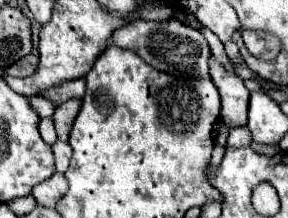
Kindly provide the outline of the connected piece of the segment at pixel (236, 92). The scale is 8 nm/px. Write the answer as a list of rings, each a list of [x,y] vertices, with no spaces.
[[[211,59],[211,79],[221,95],[221,117],[227,127],[245,127],[249,109],[249,91],[243,79],[229,75],[215,59]]]

